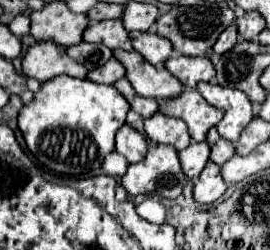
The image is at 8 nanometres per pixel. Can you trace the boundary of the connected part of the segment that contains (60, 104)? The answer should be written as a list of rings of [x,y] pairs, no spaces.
[[[59,75],[41,85],[29,105],[23,105],[17,125],[27,149],[47,169],[67,175],[85,177],[101,167],[103,157],[115,149],[115,133],[125,125],[129,103],[113,85],[97,85],[87,79]]]

